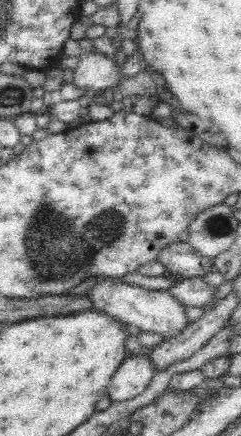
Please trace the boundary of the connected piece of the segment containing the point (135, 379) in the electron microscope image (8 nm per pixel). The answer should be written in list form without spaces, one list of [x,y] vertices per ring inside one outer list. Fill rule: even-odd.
[[[128,355],[107,387],[106,396],[110,404],[122,403],[139,396],[147,388],[153,375],[153,367],[147,355],[140,358]]]

